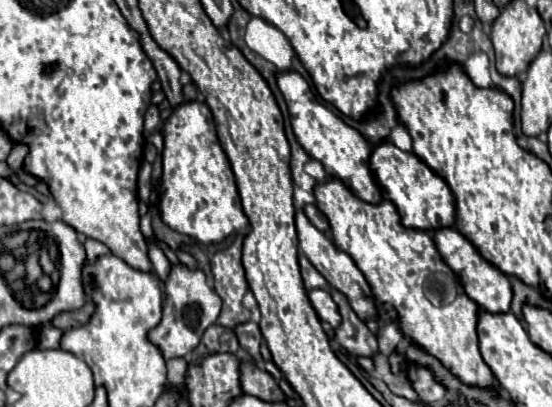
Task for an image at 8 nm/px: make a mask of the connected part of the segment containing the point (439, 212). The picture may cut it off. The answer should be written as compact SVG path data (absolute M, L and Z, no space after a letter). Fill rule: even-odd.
M381 141L373 147L369 157L371 171L381 187L385 199L389 199L405 227L417 227L423 231L435 231L441 227L451 227L455 221L455 199L449 185L431 171L415 153L401 151L391 141Z

